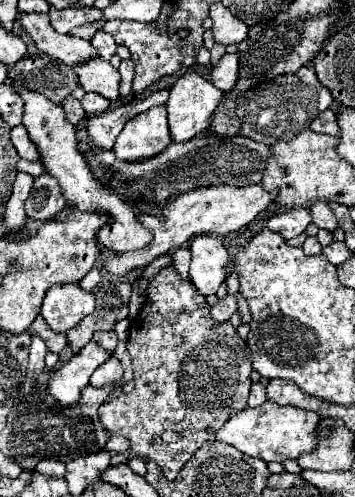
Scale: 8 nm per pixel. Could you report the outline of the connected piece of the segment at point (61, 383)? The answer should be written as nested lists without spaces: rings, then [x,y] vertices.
[[[94,340],[86,344],[78,354],[74,354],[68,362],[64,362],[58,370],[50,372],[48,392],[62,406],[72,406],[80,400],[82,390],[88,386],[92,372],[110,358],[110,354],[100,348]]]

